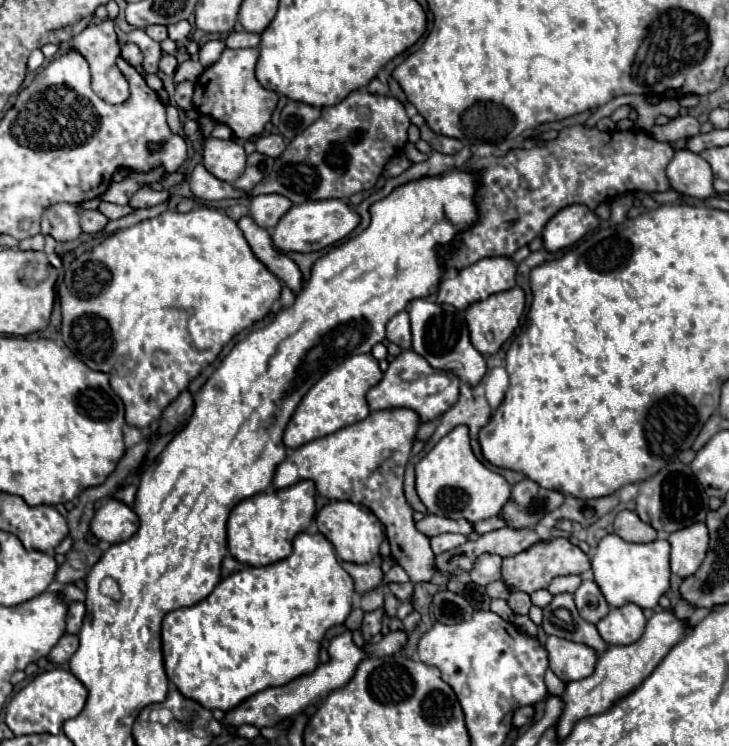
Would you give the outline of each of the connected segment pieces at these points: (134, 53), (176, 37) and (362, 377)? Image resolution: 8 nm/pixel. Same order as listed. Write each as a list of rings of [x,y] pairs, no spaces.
[[[126,43],[121,47],[121,57],[133,66],[142,64],[144,59],[144,55],[139,47],[131,43]]]
[[[179,21],[179,23],[173,23],[167,27],[169,29],[169,39],[173,41],[185,41],[189,37],[189,31],[191,31],[191,25],[187,21]]]
[[[371,353],[353,355],[353,357],[345,359],[343,363],[339,363],[333,371],[323,375],[309,389],[309,393],[301,399],[299,407],[295,409],[291,421],[285,429],[283,443],[291,449],[297,449],[303,443],[331,435],[331,433],[339,431],[341,427],[347,427],[347,425],[353,425],[353,423],[365,419],[369,415],[369,405],[367,405],[365,395],[373,385],[379,383],[381,375],[383,373],[379,369],[379,363]]]

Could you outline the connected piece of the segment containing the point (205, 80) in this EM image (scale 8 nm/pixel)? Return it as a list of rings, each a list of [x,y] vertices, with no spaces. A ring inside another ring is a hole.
[[[257,47],[249,49],[225,49],[217,63],[205,69],[205,73],[195,81],[193,105],[201,115],[207,115],[219,123],[229,125],[229,129],[239,139],[251,139],[263,133],[271,119],[271,113],[279,101],[277,93],[267,91],[255,79],[255,63],[259,57]],[[201,95],[201,101],[199,101]]]

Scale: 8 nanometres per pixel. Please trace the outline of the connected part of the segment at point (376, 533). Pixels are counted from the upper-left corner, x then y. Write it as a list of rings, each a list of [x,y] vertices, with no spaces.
[[[331,501],[327,503],[315,517],[319,533],[323,533],[335,547],[339,559],[349,563],[371,563],[379,553],[379,547],[385,539],[383,527],[379,519],[365,509],[363,505],[355,505],[351,501]]]

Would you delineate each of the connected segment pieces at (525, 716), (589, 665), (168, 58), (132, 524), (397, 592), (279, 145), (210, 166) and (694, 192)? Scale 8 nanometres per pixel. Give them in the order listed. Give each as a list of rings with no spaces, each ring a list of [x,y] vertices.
[[[519,707],[515,713],[513,713],[513,719],[511,719],[511,725],[513,727],[523,727],[531,721],[533,717],[533,707]]]
[[[547,637],[545,649],[549,653],[549,667],[561,681],[577,681],[589,677],[595,669],[597,653],[581,643],[559,637]]]
[[[163,53],[163,57],[161,57],[161,61],[159,61],[159,69],[167,75],[167,77],[171,77],[173,73],[175,73],[175,67],[177,67],[177,61],[175,61],[175,57],[173,55],[167,55],[167,53]]]
[[[109,499],[91,519],[91,533],[105,543],[127,541],[139,527],[139,519],[131,507]]]
[[[389,583],[387,587],[389,587],[389,591],[391,591],[399,601],[409,599],[409,597],[411,597],[411,593],[413,593],[411,583]]]
[[[261,135],[255,141],[257,151],[269,157],[279,157],[285,151],[285,141],[281,135]]]
[[[209,139],[205,143],[203,165],[217,179],[235,183],[235,179],[239,179],[239,175],[245,171],[245,159],[247,155],[243,151],[243,145],[233,139]]]
[[[687,149],[677,151],[671,159],[667,165],[667,179],[671,189],[687,197],[707,199],[713,193],[713,173],[709,163]]]

